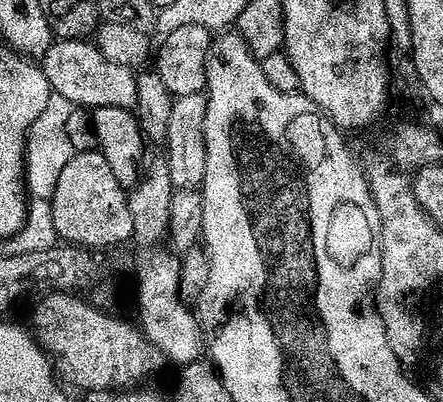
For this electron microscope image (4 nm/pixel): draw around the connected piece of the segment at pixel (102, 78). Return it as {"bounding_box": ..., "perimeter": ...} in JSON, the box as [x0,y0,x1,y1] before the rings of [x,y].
{"bounding_box":[40,39,137,110],"perimeter":[[[54,39],[40,61],[40,65],[45,72],[50,89],[56,95],[70,100],[75,106],[92,110],[103,106],[132,109],[136,105],[137,77],[134,69],[119,66],[119,62],[111,62],[111,58],[103,58],[96,43],[88,39]]]}

